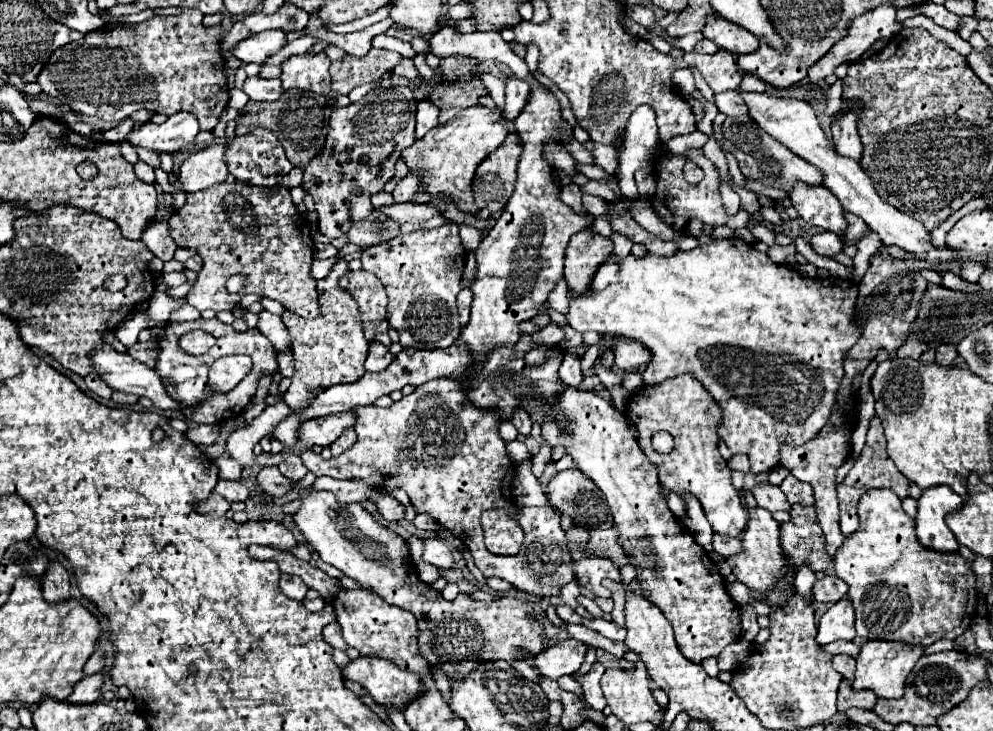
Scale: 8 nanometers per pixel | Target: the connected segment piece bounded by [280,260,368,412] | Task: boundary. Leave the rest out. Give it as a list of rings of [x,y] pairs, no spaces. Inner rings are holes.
[[[338,260],[330,274],[316,282],[318,300],[324,302],[320,306],[320,314],[314,320],[304,320],[288,310],[280,316],[292,340],[290,348],[294,356],[294,376],[292,386],[284,394],[284,400],[294,412],[298,412],[298,400],[306,400],[322,386],[320,382],[356,382],[366,372],[364,360],[368,354],[368,342],[362,332],[358,304],[350,294],[346,294],[346,290],[338,286],[338,280],[344,272],[348,272],[348,262]]]

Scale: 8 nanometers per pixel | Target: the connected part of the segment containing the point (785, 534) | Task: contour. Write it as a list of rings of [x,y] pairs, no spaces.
[[[794,504],[790,514],[792,518],[780,526],[780,542],[792,568],[788,578],[794,580],[796,570],[804,566],[804,562],[808,562],[814,572],[826,570],[832,564],[832,558],[826,552],[824,534],[816,520],[814,506]]]

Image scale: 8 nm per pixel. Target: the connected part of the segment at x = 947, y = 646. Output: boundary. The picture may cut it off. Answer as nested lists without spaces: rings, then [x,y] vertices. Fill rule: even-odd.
[[[942,639],[924,649],[924,655],[937,653],[941,651],[957,650],[953,640]]]

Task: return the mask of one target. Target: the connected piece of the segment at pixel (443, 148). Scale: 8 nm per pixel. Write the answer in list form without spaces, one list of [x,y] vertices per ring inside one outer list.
[[[486,106],[466,108],[446,124],[436,126],[424,138],[416,140],[412,146],[402,150],[400,158],[406,162],[412,174],[422,178],[422,190],[426,194],[434,194],[434,196],[446,194],[454,200],[458,210],[478,216],[480,210],[474,206],[472,178],[480,162],[486,160],[486,156],[490,156],[508,136],[508,130],[500,122],[500,118],[502,112],[498,112],[496,108],[492,110]]]

